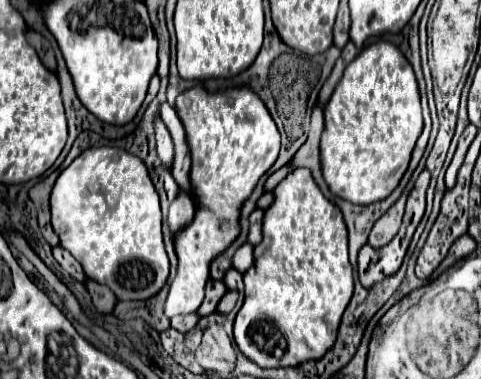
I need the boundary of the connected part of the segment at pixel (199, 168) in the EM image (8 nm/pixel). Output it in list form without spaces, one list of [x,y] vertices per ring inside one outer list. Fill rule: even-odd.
[[[202,86],[190,88],[176,98],[176,112],[184,124],[192,152],[190,180],[196,196],[196,216],[178,236],[178,272],[170,284],[164,304],[168,318],[194,314],[204,300],[210,262],[224,252],[238,236],[242,202],[252,194],[260,176],[276,162],[280,150],[278,128],[258,94],[248,86],[208,92]]]

